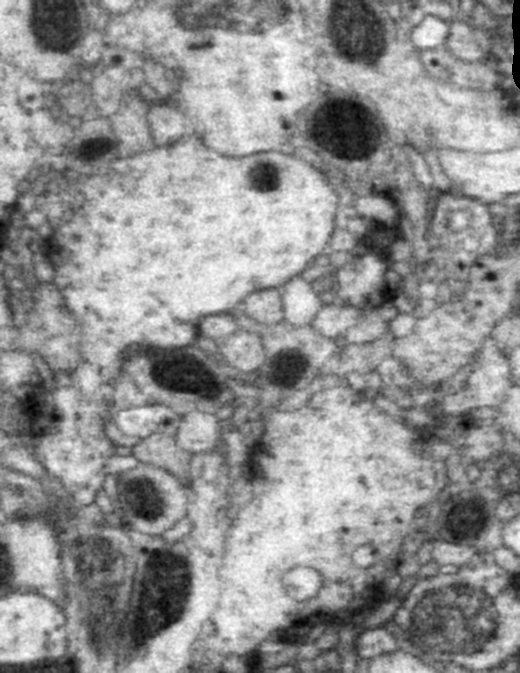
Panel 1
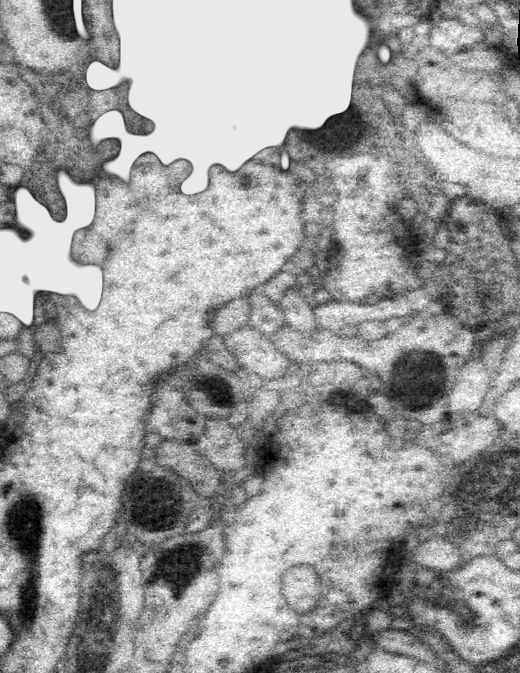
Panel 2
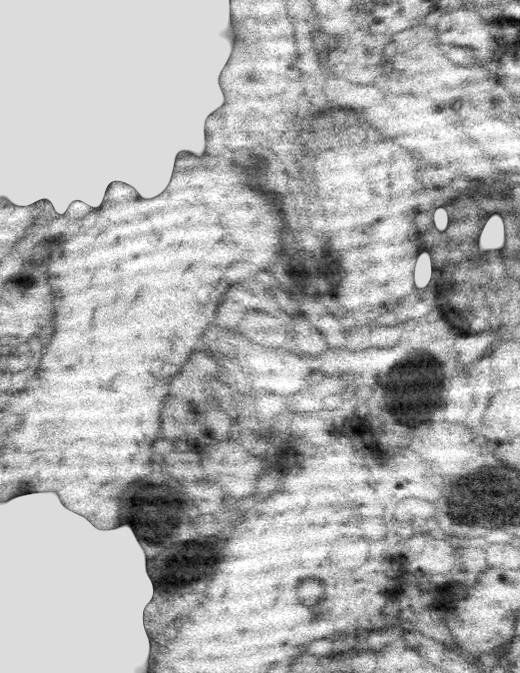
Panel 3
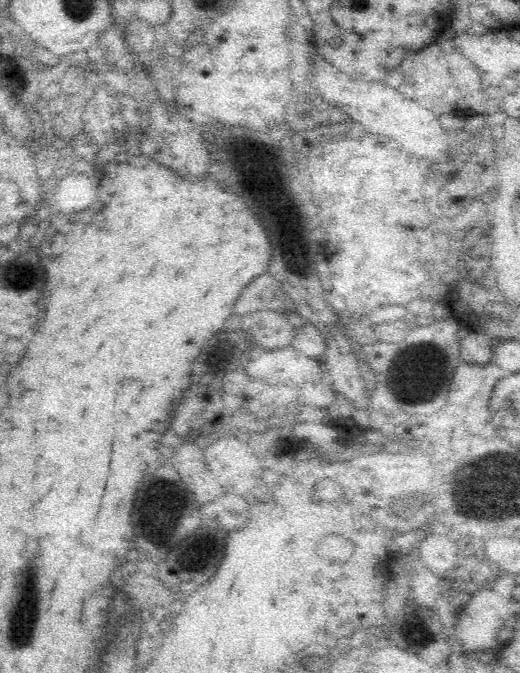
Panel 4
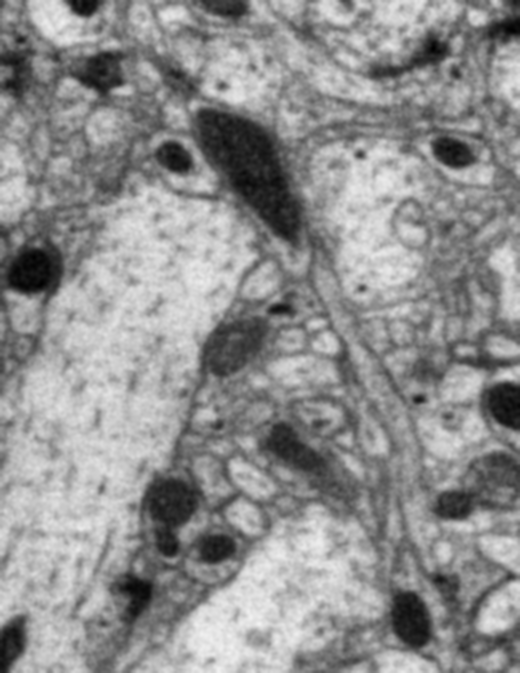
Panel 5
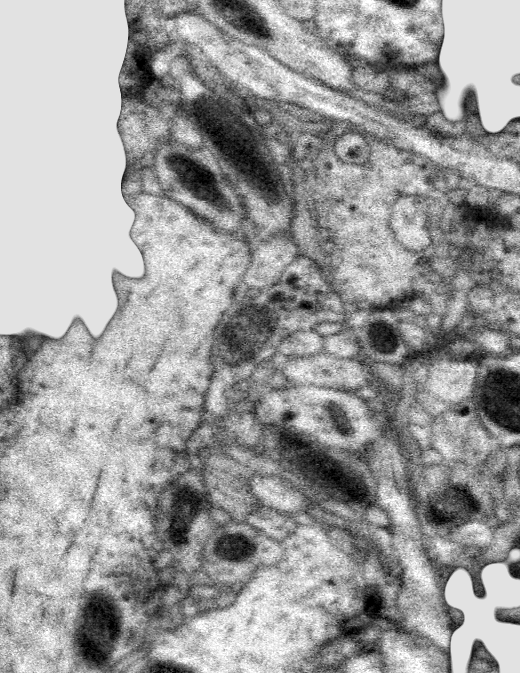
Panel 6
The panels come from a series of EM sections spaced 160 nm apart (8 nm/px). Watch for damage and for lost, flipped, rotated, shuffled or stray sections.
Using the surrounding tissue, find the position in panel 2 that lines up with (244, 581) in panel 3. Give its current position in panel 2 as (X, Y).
(242, 573)

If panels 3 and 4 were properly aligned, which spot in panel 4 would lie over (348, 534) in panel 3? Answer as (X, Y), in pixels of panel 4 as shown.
(338, 531)

